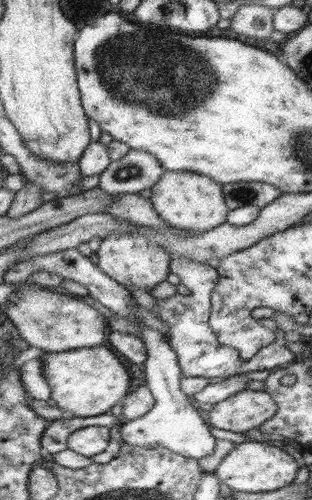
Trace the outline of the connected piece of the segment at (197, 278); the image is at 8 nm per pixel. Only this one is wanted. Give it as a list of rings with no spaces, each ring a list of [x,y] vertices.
[[[174,257],[169,261],[169,273],[178,276],[180,284],[190,291],[188,295],[175,293],[166,299],[155,299],[154,304],[156,317],[164,321],[168,327],[168,331],[162,336],[178,356],[181,377],[229,378],[238,373],[246,373],[246,371],[262,371],[263,369],[272,371],[275,368],[283,368],[294,359],[294,353],[289,351],[285,344],[284,332],[276,327],[272,317],[262,318],[260,323],[275,334],[273,341],[260,347],[250,359],[240,359],[238,351],[218,343],[216,335],[212,333],[208,325],[211,306],[209,297],[219,277],[215,264]]]

